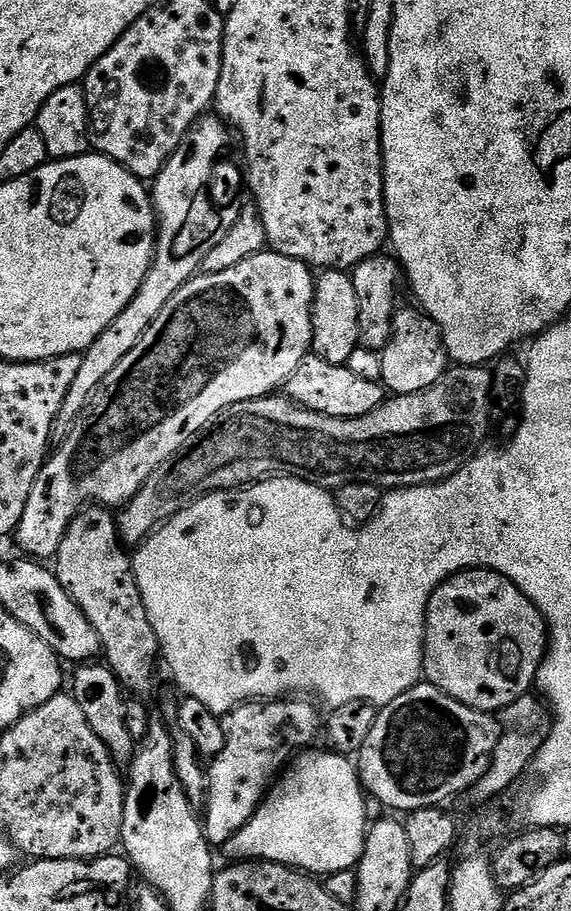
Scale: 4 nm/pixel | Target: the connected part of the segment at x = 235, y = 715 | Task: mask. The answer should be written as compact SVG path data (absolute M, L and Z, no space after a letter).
M272 698L267 702L241 704L221 719L224 745L207 765L208 794L202 805L204 835L207 836L209 845L223 846L227 840L234 838L234 834L238 834L238 830L242 830L242 826L250 822L285 765L301 750L307 749L311 745L308 743L318 736L322 728L322 716L316 713L315 707L317 705L308 698Z

